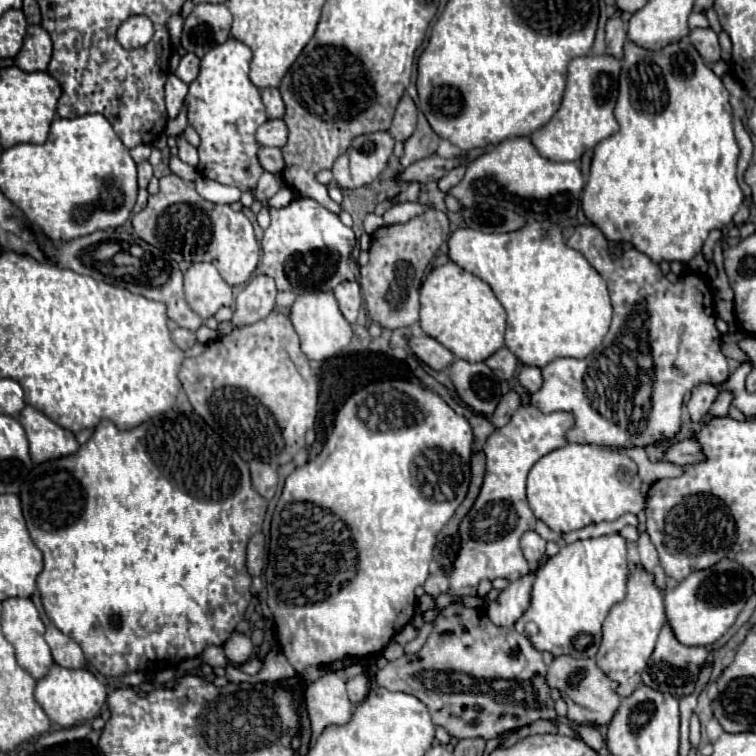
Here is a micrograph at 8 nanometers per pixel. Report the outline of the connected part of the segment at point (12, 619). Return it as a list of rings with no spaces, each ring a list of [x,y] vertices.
[[[8,598],[2,602],[2,632],[6,640],[14,646],[16,650],[16,660],[18,664],[36,680],[44,678],[54,664],[50,648],[44,640],[44,624],[40,620],[40,614],[36,606],[32,604],[30,598]]]

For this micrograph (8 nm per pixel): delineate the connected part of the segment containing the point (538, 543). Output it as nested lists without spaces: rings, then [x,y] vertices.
[[[526,532],[520,540],[520,548],[522,548],[522,554],[524,558],[534,564],[546,550],[546,540],[540,538],[536,532]]]

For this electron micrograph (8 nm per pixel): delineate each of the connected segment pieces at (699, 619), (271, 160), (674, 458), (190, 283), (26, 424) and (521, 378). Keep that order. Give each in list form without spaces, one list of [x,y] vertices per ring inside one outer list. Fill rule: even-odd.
[[[722,558],[706,570],[694,570],[674,590],[670,590],[664,600],[668,622],[674,626],[678,640],[686,646],[710,646],[722,638],[742,612],[748,596],[752,594],[752,584],[754,576],[730,558]]]
[[[260,148],[258,150],[258,162],[266,172],[272,172],[272,174],[278,174],[284,170],[282,152],[278,148]]]
[[[694,438],[690,440],[676,440],[668,446],[666,454],[664,454],[664,460],[666,462],[672,462],[672,464],[694,464],[698,460],[702,460],[702,454],[700,454],[700,446]]]
[[[210,262],[192,264],[184,274],[184,294],[190,308],[204,320],[214,316],[222,306],[232,306],[232,288]]]
[[[26,406],[20,412],[22,428],[26,430],[26,438],[30,444],[30,456],[34,464],[62,458],[66,454],[74,454],[78,450],[78,442],[74,434],[56,422],[52,422],[48,416],[44,416],[40,410]]]
[[[524,366],[518,374],[518,382],[522,388],[526,388],[528,392],[538,392],[542,386],[542,374],[540,368],[536,366]]]

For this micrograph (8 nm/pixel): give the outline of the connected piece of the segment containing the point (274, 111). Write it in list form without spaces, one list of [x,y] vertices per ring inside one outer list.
[[[264,88],[262,90],[262,102],[266,106],[268,118],[282,118],[284,116],[284,102],[278,92],[278,88]]]

